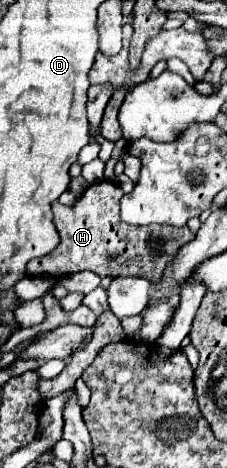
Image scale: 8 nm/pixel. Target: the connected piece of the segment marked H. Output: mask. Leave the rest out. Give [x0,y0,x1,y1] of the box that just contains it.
[27,181,195,277]

